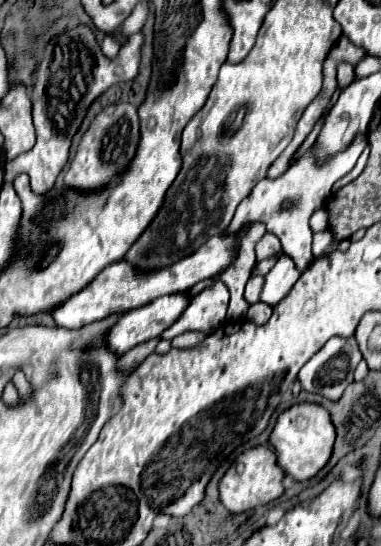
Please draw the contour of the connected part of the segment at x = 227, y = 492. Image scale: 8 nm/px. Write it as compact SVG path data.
M255 445L251 449L245 449L233 459L233 467L227 469L227 473L219 481L219 499L223 507L231 513L243 513L251 511L257 505L265 505L283 493L283 469L277 465L277 457L269 447Z

